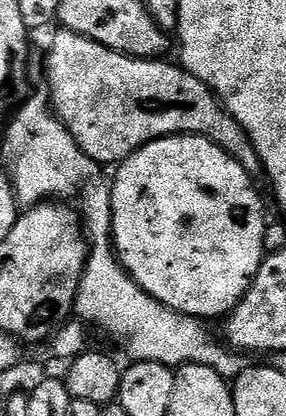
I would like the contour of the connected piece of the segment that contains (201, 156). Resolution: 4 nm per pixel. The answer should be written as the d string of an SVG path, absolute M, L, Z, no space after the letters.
M182 134L171 138L160 138L140 146L135 153L116 167L117 175L111 181L109 192L109 212L111 215L111 246L117 252L117 261L126 274L133 278L143 292L147 292L158 304L171 308L176 313L188 314L193 320L224 319L241 303L243 296L251 288L253 278L265 260L265 202L259 191L253 187L254 175L248 174L223 148L219 148L210 138L199 138L195 134Z

